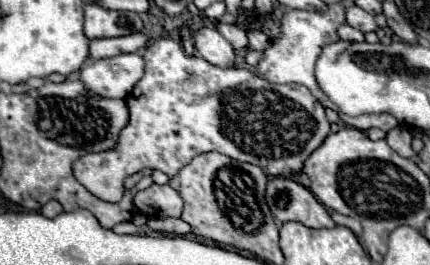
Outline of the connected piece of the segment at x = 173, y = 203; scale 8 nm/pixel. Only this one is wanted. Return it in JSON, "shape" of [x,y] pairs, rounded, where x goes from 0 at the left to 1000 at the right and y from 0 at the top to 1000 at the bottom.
{"shape":[[[353,694],[349,709],[340,709],[312,740],[312,777],[340,815],[419,823],[423,747],[391,694],[386,702]]]}

